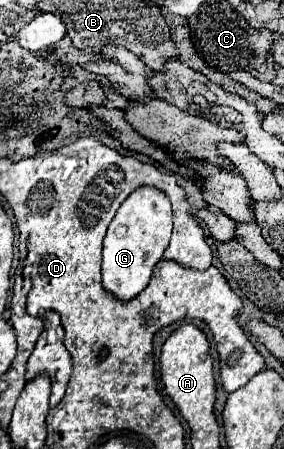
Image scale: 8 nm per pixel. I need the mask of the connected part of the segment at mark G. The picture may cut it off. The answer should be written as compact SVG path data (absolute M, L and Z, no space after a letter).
M136 189L118 209L104 237L102 259L102 285L120 301L130 301L146 289L154 265L162 259L172 233L172 207L168 197L154 189Z

